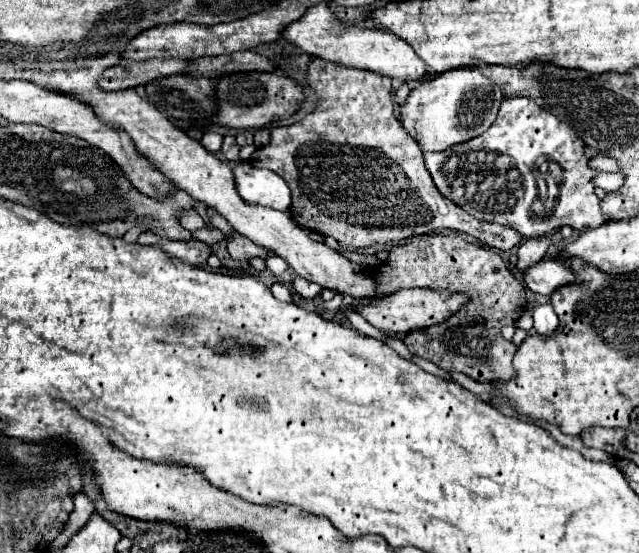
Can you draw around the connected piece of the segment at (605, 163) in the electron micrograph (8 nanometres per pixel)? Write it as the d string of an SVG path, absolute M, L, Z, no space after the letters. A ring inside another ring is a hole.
M600 154L600 161L597 161L597 157L594 157L590 159L589 166L592 169L610 172L610 173L616 173L618 172L619 168L614 159L607 158ZM598 162L598 163L597 163Z

